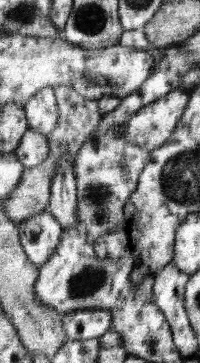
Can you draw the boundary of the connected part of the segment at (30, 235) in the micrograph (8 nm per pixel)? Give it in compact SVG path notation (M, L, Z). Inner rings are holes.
M48 208L42 213L21 221L20 238L34 266L42 267L50 260L61 243L64 230Z

